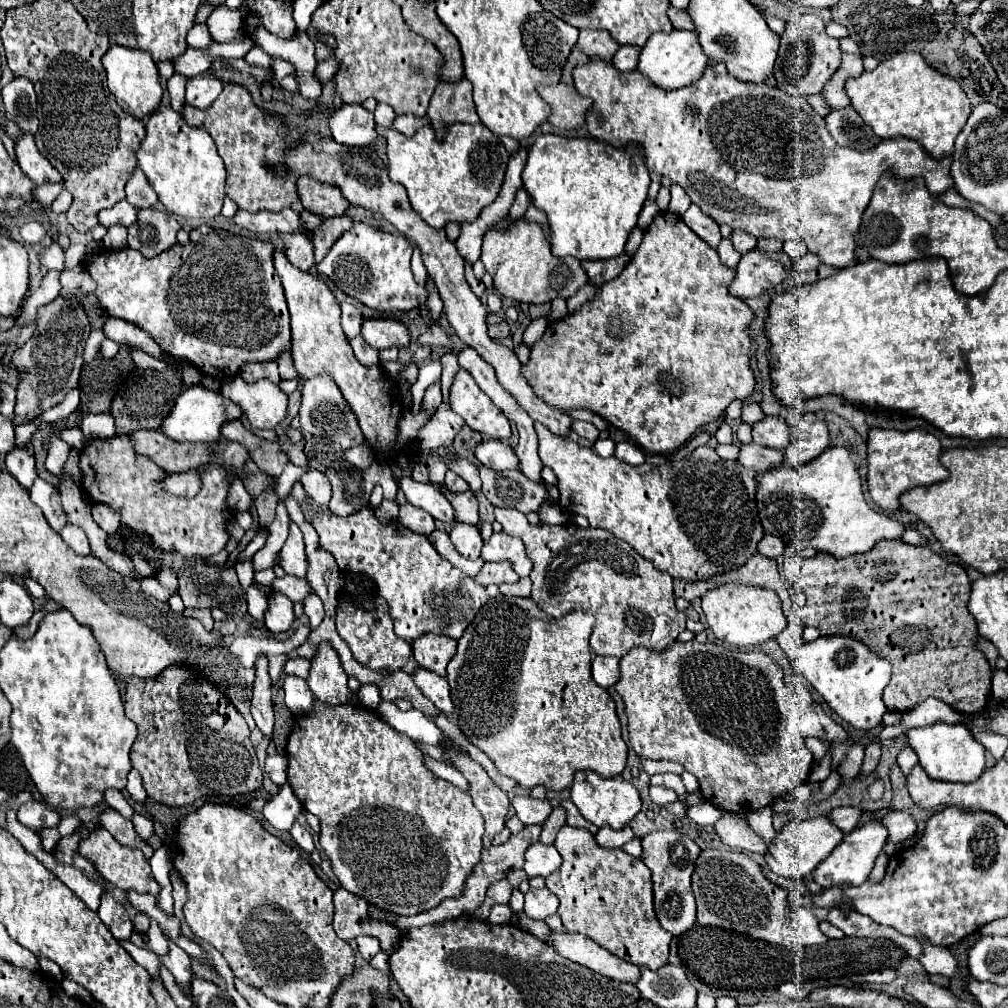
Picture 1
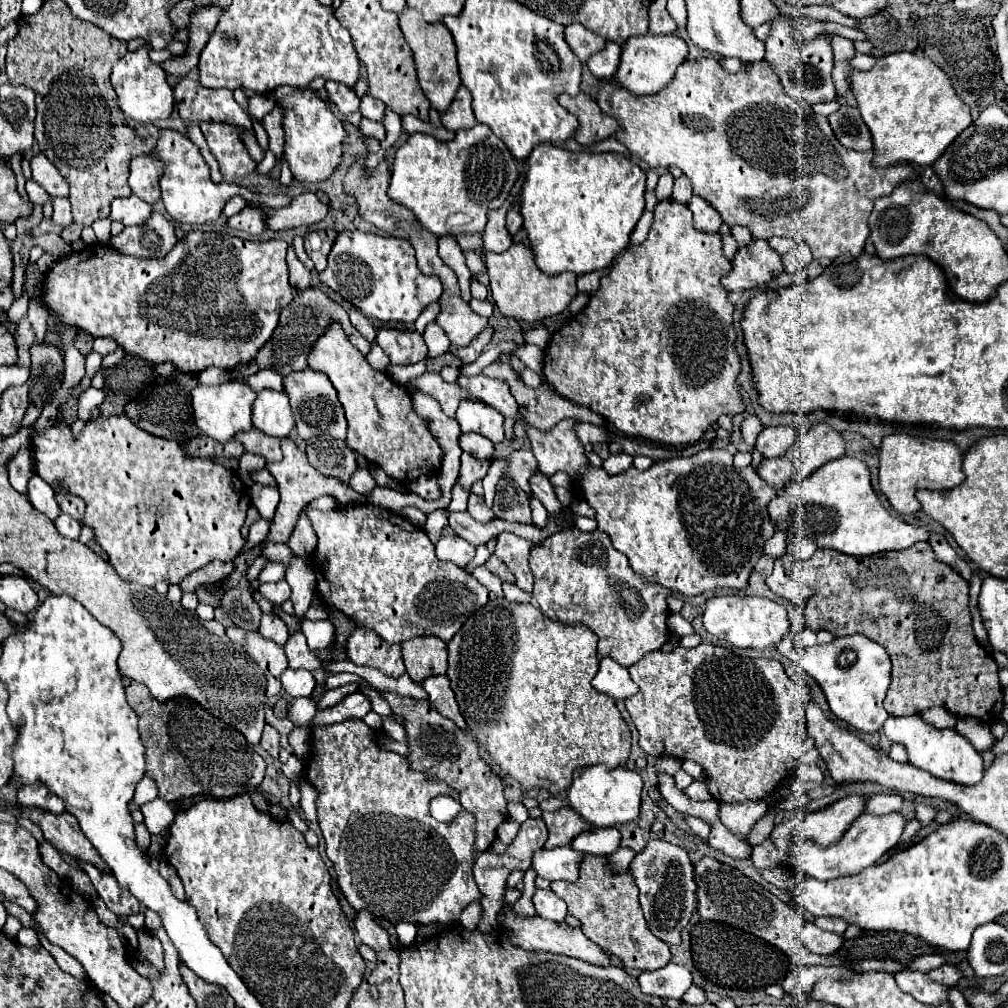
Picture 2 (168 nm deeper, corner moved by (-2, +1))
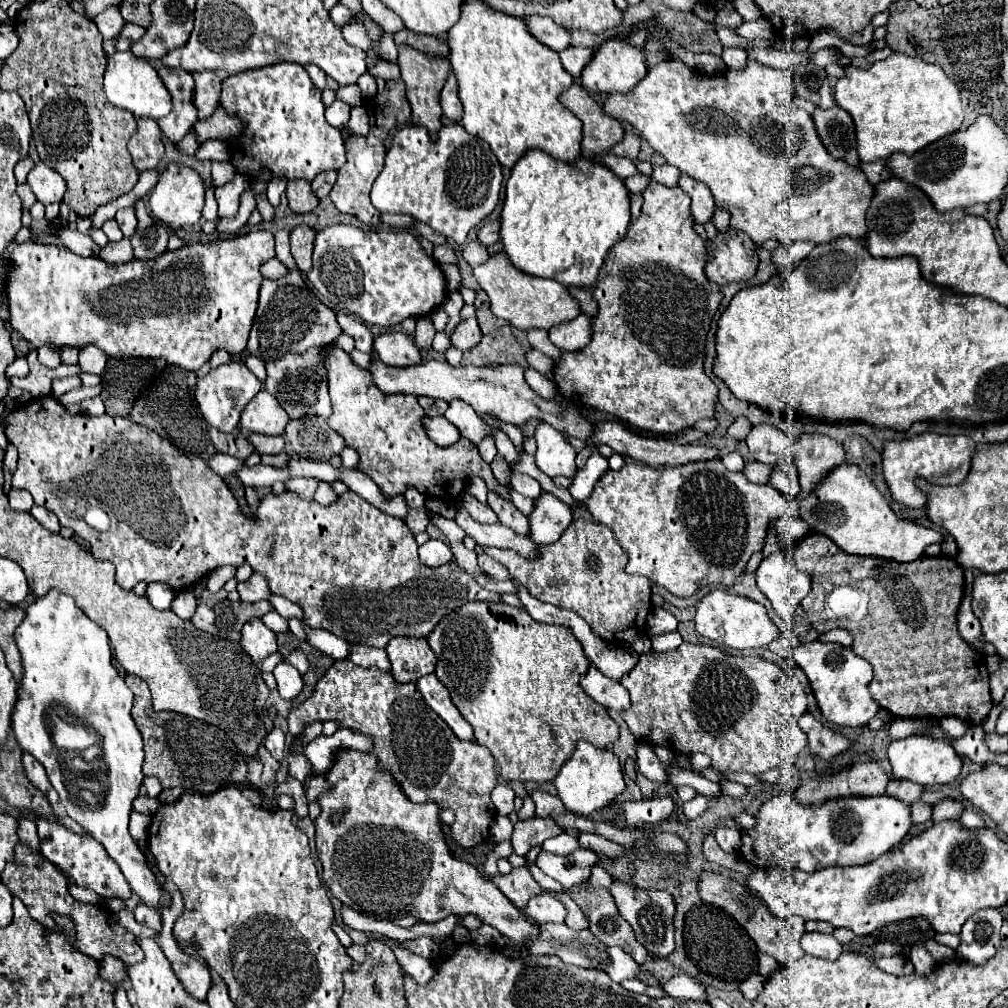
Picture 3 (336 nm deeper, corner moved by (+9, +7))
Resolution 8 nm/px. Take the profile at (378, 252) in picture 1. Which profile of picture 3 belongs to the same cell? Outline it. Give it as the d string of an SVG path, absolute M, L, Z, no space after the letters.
M331 225L317 233L313 245L313 269L307 273L311 285L321 293L329 307L357 315L365 323L393 327L407 317L433 313L447 299L447 279L441 267L425 253L417 237L405 229L381 227L377 233L373 229L361 231L353 225Z

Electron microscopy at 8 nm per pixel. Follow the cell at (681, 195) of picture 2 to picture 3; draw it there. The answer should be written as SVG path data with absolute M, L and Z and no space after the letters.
M665 163L665 165L653 165L653 173L651 173L651 179L661 183L661 185L667 185L667 187L675 187L677 185L677 179L679 179L679 171Z

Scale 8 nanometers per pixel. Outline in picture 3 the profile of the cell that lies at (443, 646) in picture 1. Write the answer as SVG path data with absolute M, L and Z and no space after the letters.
M393 637L385 647L395 681L409 683L435 671L435 653L427 639Z

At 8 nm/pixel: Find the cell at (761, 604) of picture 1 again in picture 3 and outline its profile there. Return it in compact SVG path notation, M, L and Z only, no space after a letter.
M715 589L699 601L695 625L697 625L697 631L703 637L717 641L719 645L733 647L733 649L767 647L779 635L777 625L769 619L767 609L763 605L759 605L759 603L747 599L747 597L733 595L733 593L723 591L723 589Z

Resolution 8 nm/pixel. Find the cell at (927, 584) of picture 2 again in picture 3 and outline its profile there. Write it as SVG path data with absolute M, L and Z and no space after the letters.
M807 533L803 539L789 543L785 553L797 571L811 577L811 593L801 601L801 607L813 629L819 633L837 627L849 629L853 633L853 651L873 665L869 691L879 707L895 717L909 719L959 717L963 721L969 719L969 725L981 725L983 719L987 719L993 701L985 655L967 645L957 631L957 609L965 589L963 567L957 561L949 557L919 557L907 565L885 563L877 557L847 555L821 533Z

